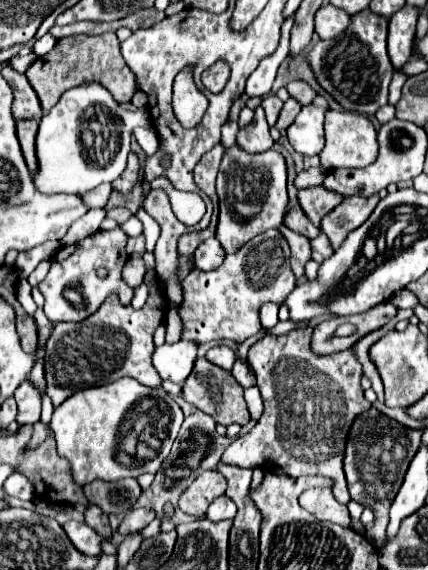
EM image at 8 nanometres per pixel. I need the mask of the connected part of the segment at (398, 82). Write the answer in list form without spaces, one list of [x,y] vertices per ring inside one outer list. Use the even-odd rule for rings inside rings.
[[[396,72],[392,82],[390,82],[390,96],[388,96],[388,102],[390,104],[396,104],[400,100],[400,90],[404,86],[404,82],[408,80],[408,76],[404,72]]]

